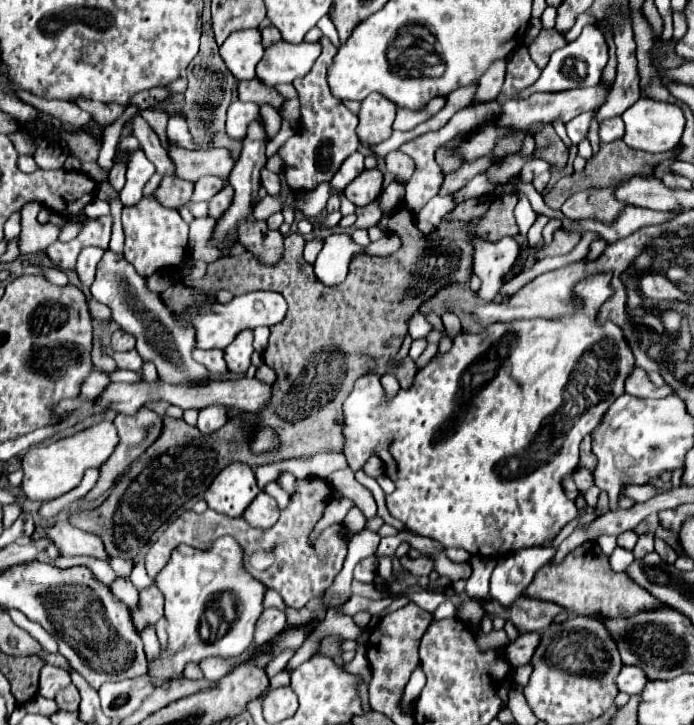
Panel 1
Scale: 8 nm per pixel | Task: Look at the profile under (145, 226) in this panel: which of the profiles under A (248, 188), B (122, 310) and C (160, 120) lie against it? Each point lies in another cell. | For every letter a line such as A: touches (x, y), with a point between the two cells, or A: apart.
A: apart
B: touches (133, 266)
C: apart

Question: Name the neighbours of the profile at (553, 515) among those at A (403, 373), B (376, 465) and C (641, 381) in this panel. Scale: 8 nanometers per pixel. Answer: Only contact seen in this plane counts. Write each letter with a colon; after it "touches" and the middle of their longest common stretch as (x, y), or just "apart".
A: touches (412, 381)
B: touches (378, 458)
C: touches (626, 378)

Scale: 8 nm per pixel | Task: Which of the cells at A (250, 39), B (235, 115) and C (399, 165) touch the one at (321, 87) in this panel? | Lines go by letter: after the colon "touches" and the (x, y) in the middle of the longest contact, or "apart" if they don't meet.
A: apart
B: apart
C: apart

